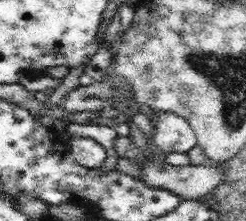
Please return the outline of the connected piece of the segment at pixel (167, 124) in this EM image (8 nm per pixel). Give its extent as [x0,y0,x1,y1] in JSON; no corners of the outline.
[153,112,197,154]

